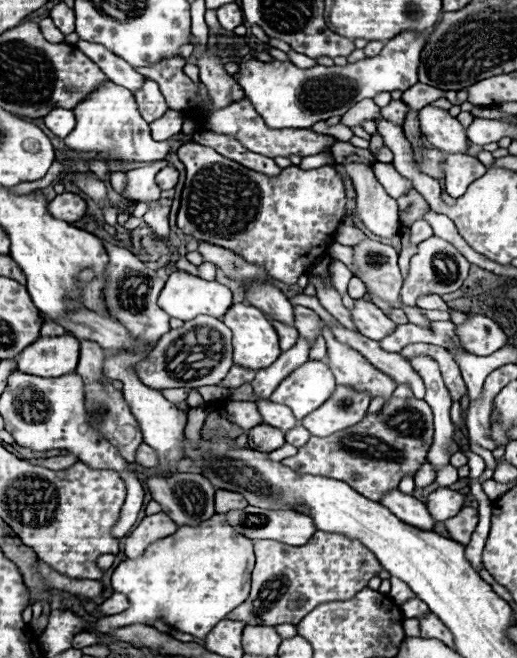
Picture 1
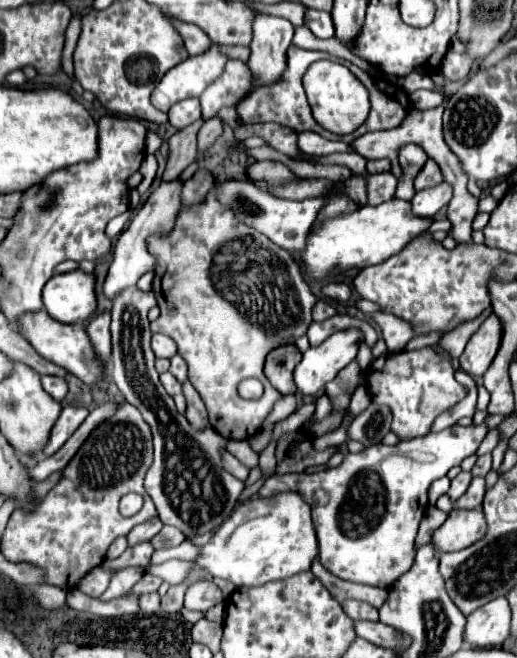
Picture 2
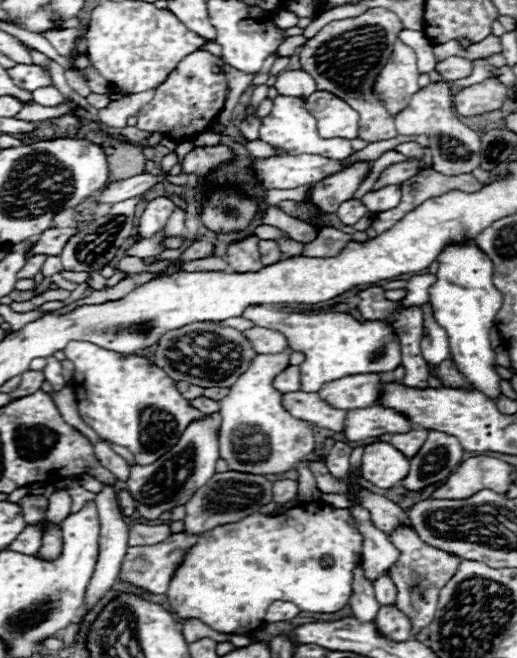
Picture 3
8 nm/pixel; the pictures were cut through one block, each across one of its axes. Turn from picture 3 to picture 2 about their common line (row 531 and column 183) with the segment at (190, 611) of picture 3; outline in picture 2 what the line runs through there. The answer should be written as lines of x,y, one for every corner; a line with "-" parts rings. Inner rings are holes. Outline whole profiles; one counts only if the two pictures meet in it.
208,194
208,200
204,200
204,204
200,204
200,208
196,208
196,212
184,212
180,210
178,218
176,218
176,226
168,236
152,236
148,238
148,248
152,248
158,264
156,264
156,272
154,272
154,284
152,290
156,294
158,300
158,308
160,308
160,318
156,322
152,322
152,332
160,332
170,336
176,344
178,344
178,354
186,360
188,364
188,380
192,382
192,386
198,390
200,398
206,404
208,410
208,420
210,426
216,428
216,432
220,432
220,436
228,438
228,440
246,440
252,438
256,432
260,432
264,418
268,416
268,412
272,410
274,402
282,396
264,376
262,368
264,368
264,358
266,354
280,346
280,344
294,344
294,340
302,334
306,334
308,324
312,322
312,306
316,302
316,296
310,292
302,272
300,272
300,264
296,264
296,260
292,258
292,254
288,250
276,248
276,244
272,244
268,238
260,236
260,232
252,232
252,228
244,228
244,224
236,224
236,220
232,218
232,212
228,212
228,208
220,208
220,204
216,204
216,196
-
244,378
258,378
264,384
264,396
260,400
242,400
236,392
238,384

